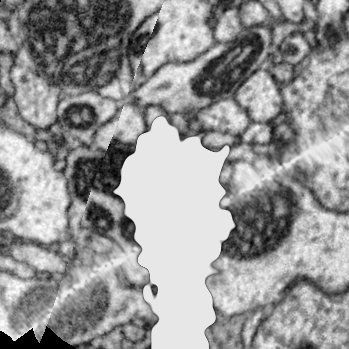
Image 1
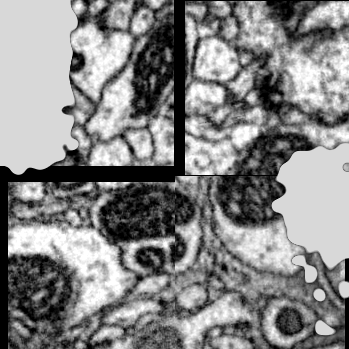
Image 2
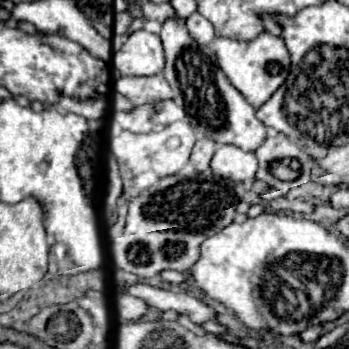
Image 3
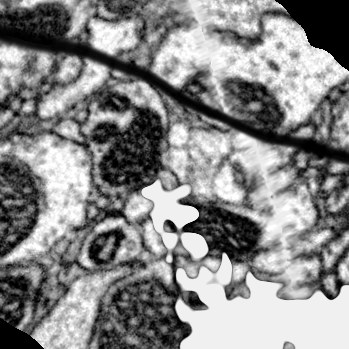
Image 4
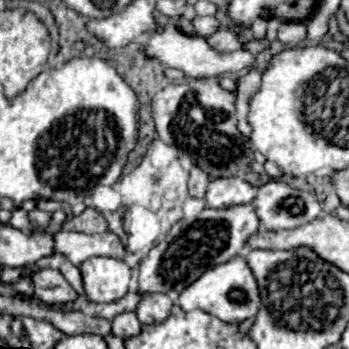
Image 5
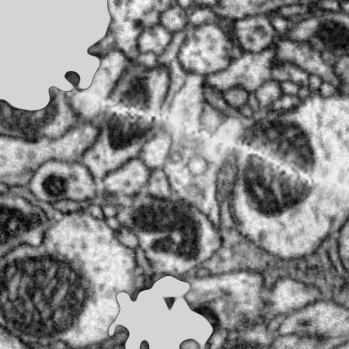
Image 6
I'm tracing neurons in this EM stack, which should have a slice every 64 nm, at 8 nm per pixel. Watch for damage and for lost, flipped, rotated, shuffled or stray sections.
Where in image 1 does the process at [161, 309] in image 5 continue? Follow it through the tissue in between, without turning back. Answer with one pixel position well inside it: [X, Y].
[227, 29]

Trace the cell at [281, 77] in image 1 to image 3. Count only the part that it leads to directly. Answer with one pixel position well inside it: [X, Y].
[121, 20]

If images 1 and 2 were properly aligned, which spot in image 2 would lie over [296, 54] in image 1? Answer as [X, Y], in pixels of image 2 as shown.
[221, 8]

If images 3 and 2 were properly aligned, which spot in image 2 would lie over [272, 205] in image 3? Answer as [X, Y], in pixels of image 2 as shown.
[60, 210]

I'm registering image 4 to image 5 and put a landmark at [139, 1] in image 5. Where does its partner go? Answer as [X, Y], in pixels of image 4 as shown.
[94, 23]

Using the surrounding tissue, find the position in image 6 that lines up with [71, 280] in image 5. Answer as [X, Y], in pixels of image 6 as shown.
[235, 41]

